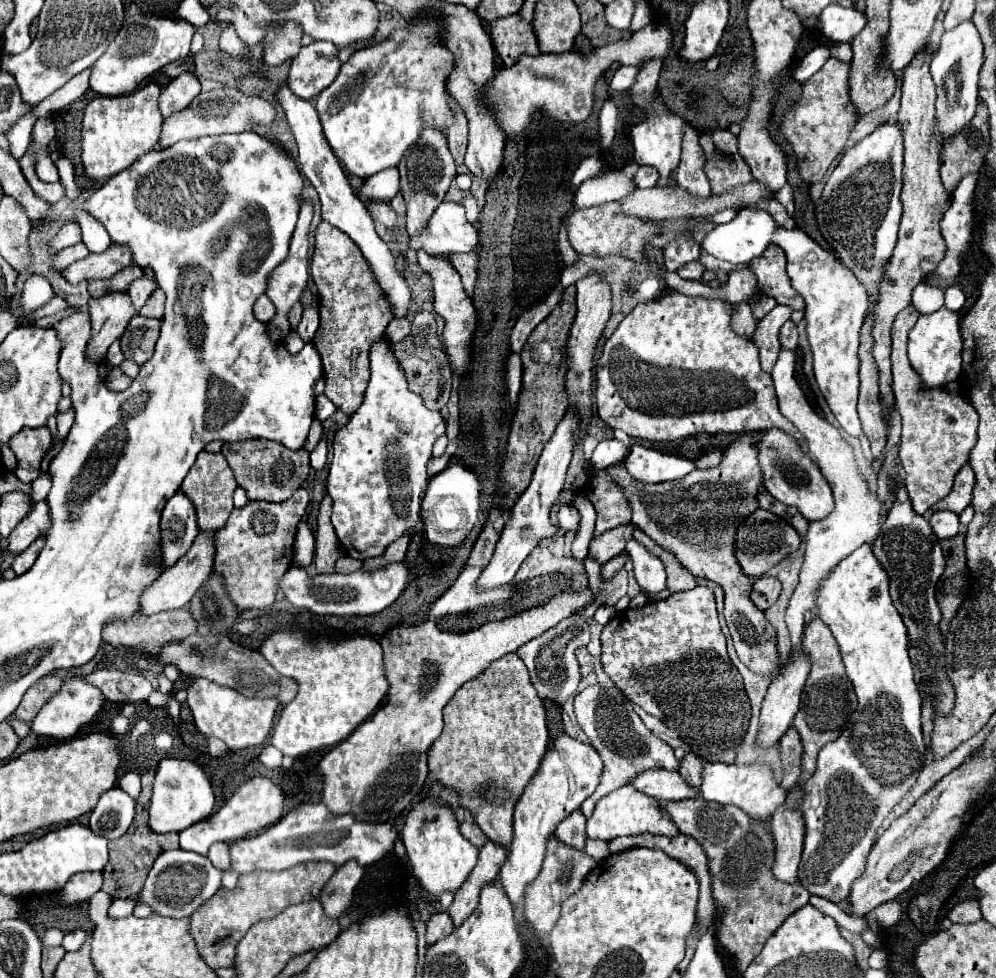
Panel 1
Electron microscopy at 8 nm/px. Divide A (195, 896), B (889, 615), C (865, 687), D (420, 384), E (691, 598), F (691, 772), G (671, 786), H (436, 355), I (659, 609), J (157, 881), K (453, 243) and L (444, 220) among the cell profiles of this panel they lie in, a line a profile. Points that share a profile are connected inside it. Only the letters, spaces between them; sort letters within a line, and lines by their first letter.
A J
B C
D H
E I
F
G
K L

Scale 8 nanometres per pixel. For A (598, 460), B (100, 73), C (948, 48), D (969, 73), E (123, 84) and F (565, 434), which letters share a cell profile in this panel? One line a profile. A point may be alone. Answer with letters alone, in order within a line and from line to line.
A
B E
C D
F

